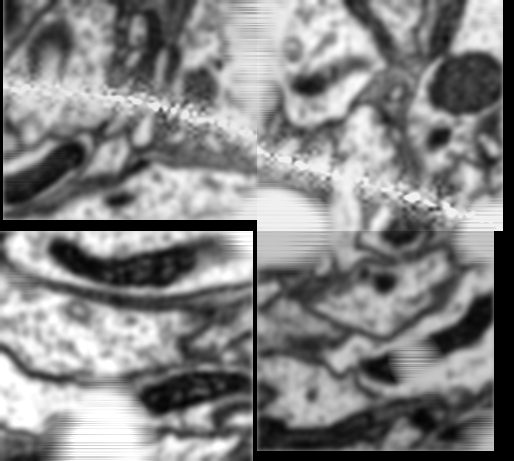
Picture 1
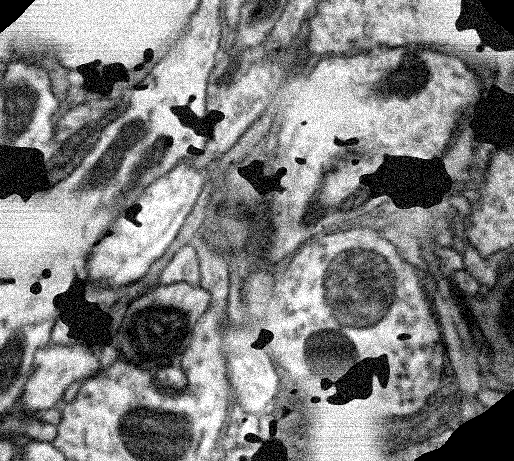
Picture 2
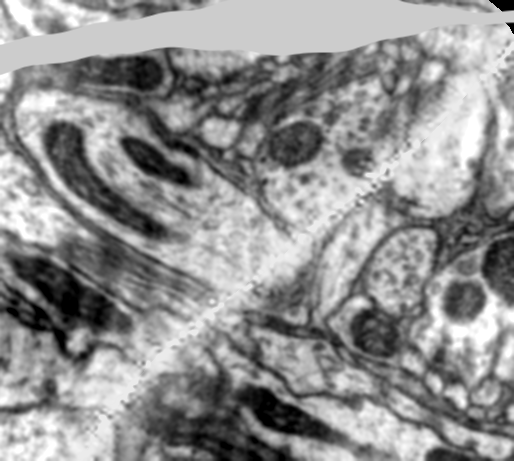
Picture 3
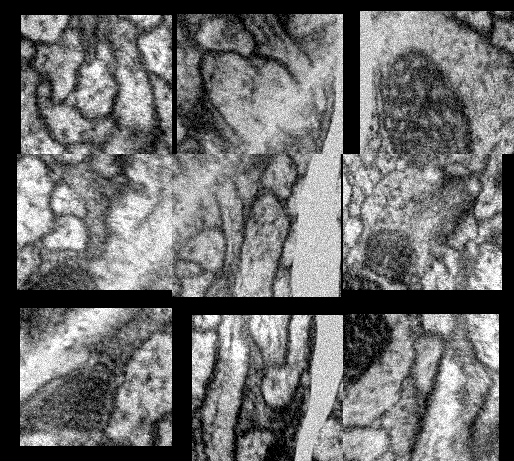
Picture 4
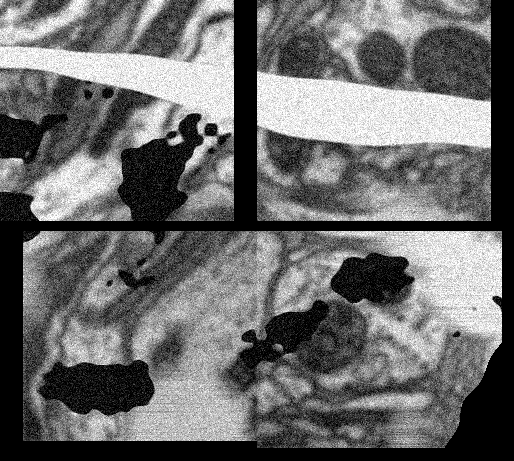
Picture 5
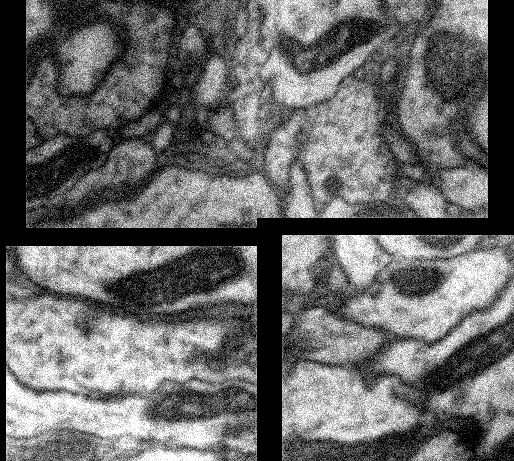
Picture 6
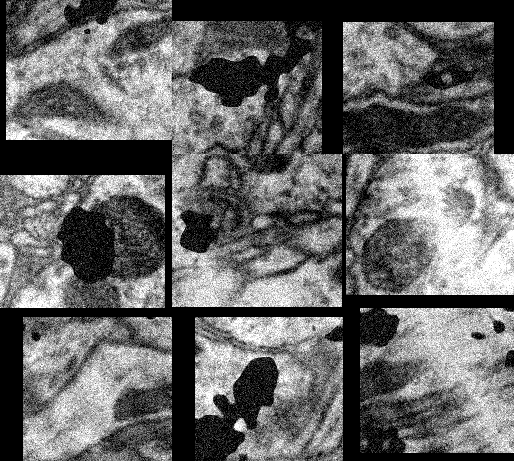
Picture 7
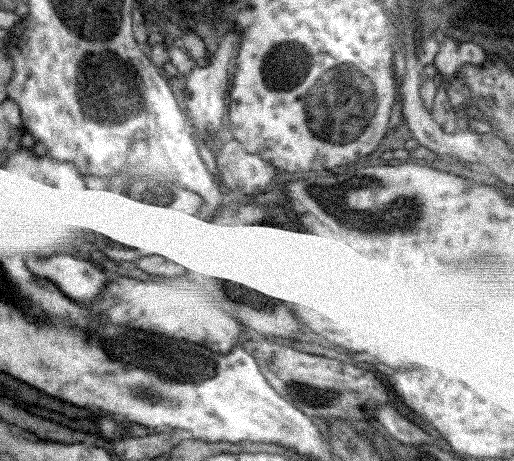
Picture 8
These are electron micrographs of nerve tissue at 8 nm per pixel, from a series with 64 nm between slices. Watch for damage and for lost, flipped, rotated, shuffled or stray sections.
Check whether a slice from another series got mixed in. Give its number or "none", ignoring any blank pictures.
4

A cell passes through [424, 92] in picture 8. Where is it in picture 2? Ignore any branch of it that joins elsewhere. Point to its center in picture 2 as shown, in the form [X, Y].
[443, 236]

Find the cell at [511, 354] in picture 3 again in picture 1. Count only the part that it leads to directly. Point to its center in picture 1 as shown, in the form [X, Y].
[494, 149]

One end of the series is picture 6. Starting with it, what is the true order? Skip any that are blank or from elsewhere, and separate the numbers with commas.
6, 1, 3, 5, 7, 2, 8

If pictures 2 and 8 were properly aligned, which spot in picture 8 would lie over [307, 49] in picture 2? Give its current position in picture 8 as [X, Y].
[383, 381]

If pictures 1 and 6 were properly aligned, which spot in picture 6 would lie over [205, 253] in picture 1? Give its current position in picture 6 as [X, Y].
[192, 276]

